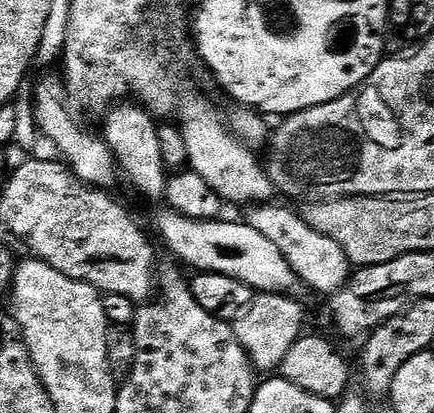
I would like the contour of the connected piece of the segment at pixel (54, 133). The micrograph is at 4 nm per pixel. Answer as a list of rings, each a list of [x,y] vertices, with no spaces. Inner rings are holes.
[[[45,82],[42,86],[36,87],[35,120],[41,125],[42,132],[57,145],[58,152],[62,154],[60,157],[64,159],[69,169],[82,182],[94,188],[109,188],[113,182],[113,177],[118,177],[119,174],[117,163],[113,161],[113,153],[110,152],[104,137],[97,135],[96,138],[91,131],[85,130],[84,124],[65,107],[65,102],[61,99],[62,87],[58,86],[53,82]]]

